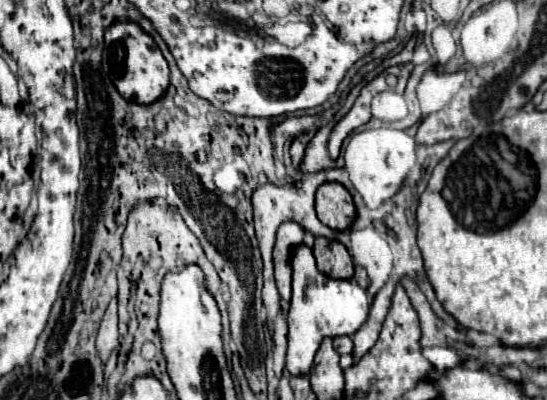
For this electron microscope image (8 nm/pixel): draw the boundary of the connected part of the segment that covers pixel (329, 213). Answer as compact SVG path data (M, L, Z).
M326 183L316 191L316 213L330 229L344 231L354 223L356 207L344 185Z

